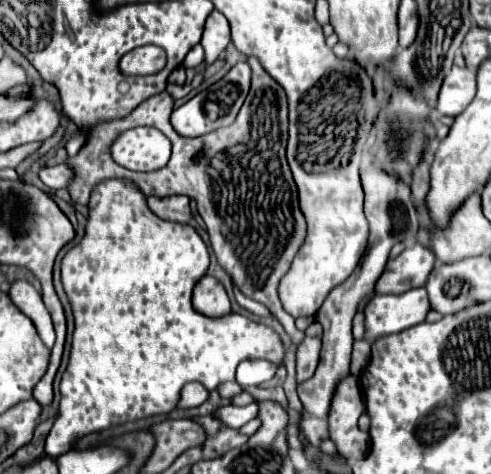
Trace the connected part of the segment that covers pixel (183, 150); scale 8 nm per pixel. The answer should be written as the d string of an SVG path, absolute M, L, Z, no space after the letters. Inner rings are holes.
M249 57L247 63L251 67L251 91L233 125L195 139L181 137L169 123L173 97L167 91L151 95L151 99L145 99L125 119L105 121L91 129L87 145L77 157L67 161L75 169L75 181L67 187L67 191L75 203L87 205L85 197L89 197L93 187L99 185L99 179L129 179L147 197L187 195L195 199L221 267L229 273L243 295L263 303L281 321L289 337L295 343L301 343L303 331L295 327L295 319L281 307L277 297L277 285L287 273L307 231L297 201L297 187L285 159L287 97L283 87L261 67L255 57ZM139 125L157 127L173 143L173 155L163 169L137 173L123 169L113 161L113 141L123 131Z

